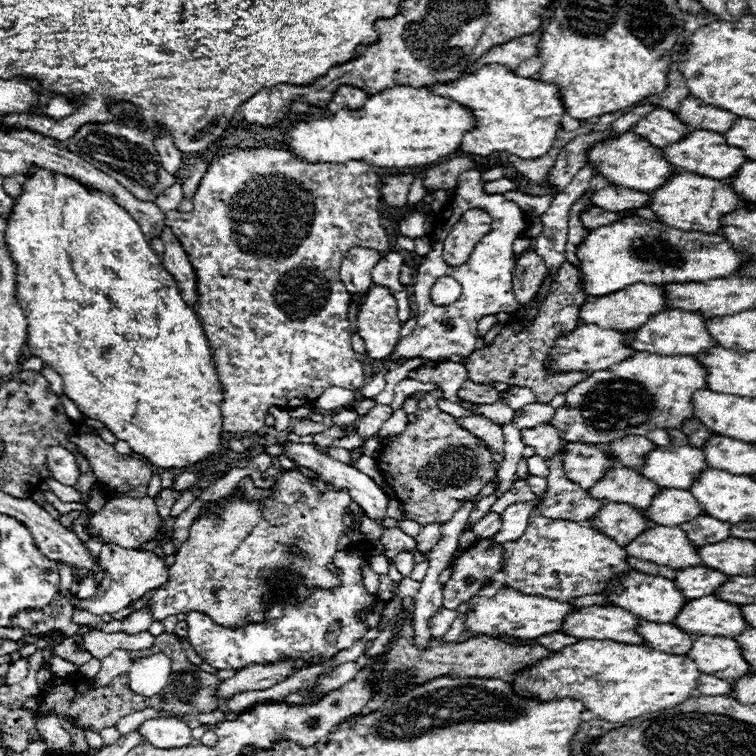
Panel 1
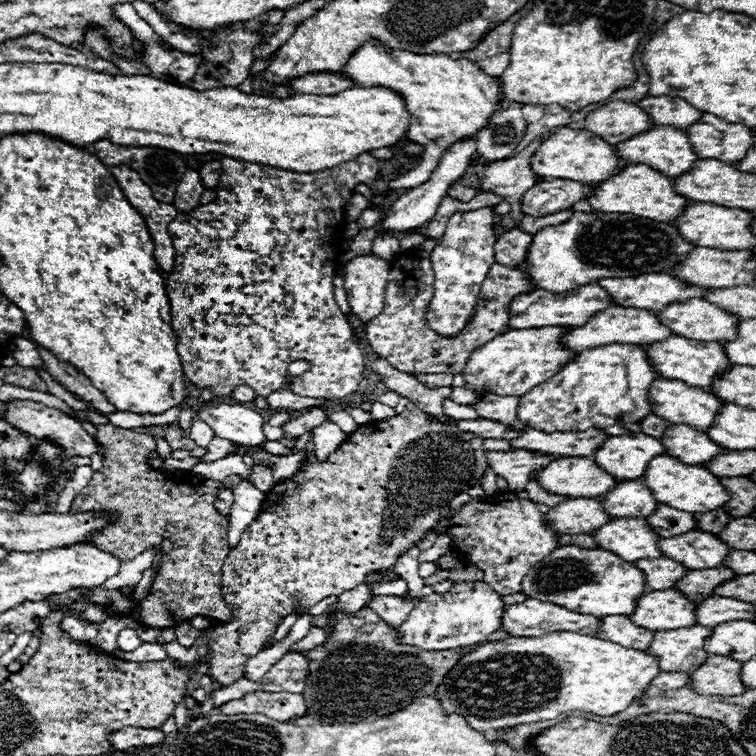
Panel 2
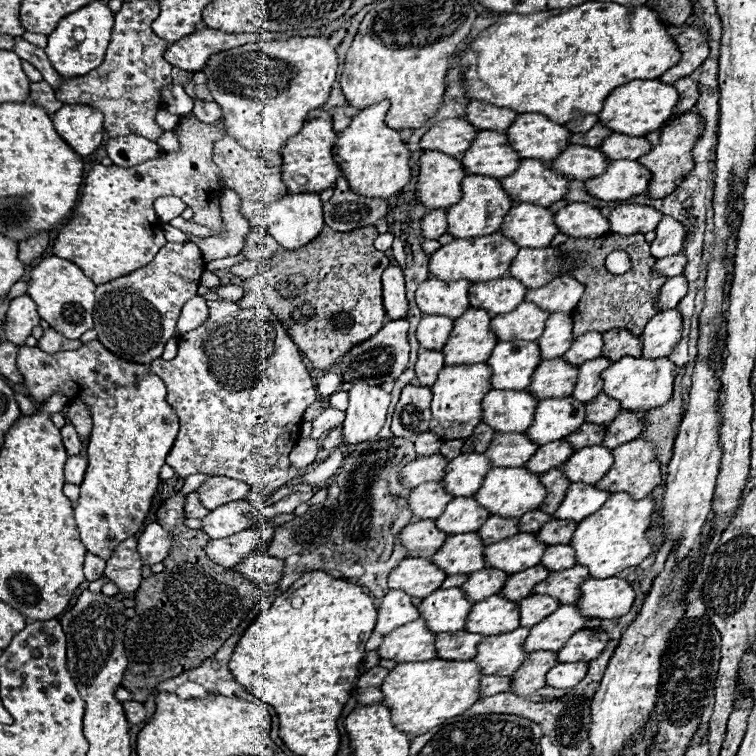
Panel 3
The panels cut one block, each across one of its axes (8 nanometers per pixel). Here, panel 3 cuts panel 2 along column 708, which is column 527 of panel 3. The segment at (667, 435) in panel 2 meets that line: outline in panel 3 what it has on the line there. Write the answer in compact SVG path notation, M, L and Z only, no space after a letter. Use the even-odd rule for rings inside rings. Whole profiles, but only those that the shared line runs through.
M498 432L488 446L488 460L494 468L520 468L538 450L526 434L502 434Z

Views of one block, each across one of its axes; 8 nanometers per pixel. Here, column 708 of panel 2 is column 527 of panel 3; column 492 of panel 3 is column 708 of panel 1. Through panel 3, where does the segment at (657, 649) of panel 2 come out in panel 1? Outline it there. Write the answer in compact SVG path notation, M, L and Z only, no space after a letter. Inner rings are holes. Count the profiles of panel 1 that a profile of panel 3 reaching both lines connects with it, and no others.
M698 636L686 656L698 664L702 674L710 674L720 680L740 678L750 672L750 666L744 662L734 638Z

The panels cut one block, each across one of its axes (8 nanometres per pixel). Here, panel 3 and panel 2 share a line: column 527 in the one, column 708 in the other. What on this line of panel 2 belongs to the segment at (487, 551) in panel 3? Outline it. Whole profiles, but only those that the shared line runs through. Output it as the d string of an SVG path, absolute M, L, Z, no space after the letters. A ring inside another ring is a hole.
M688 532L684 536L662 538L660 550L666 558L672 558L686 566L688 570L704 570L704 568L718 568L724 564L724 558L730 552L730 546L720 542L710 532Z

